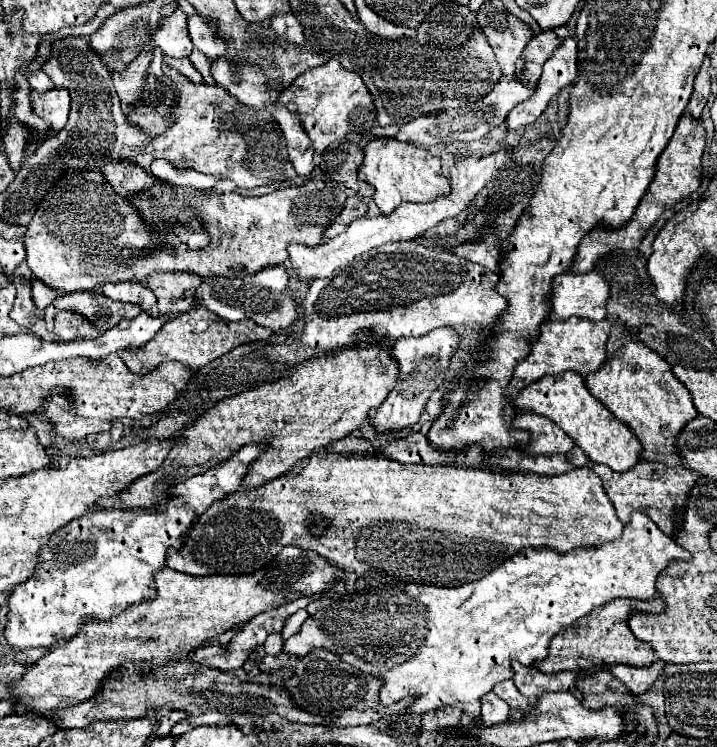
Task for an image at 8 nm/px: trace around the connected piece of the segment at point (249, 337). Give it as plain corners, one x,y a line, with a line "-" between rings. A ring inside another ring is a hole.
192,307
188,313
168,319
148,345
144,345
140,349
120,351
120,357
132,373
148,373
154,367
158,367
162,361
178,361
190,369
200,369
206,363
222,357
224,353
232,351
234,347
238,347
242,343
256,341
256,339
268,339
270,335
272,335
270,329
260,327
254,321
230,323
230,321
224,321
224,319
208,313
206,307

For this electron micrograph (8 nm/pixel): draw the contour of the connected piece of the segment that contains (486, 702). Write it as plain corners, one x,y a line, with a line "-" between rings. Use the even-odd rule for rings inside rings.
494,691
482,697
482,721
484,725
498,725
510,719
510,705
502,701

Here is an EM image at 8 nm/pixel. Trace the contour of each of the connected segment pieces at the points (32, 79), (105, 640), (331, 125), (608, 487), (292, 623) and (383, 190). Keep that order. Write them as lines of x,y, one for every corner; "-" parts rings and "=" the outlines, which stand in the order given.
42,71
30,73
30,75
28,75
28,83
30,83
30,87
32,87
34,91
38,91
40,95
46,93
46,91
50,91
50,89
54,87
54,83
52,83
52,81
48,79
48,75
44,75
=
284,547
264,569
248,573
248,575
206,575
206,577
196,577
188,573
178,573
170,567
164,567
154,573
156,581
156,597
130,605
124,613
114,615
106,621
102,619
84,619
80,625
80,631
70,637
68,641
60,641
52,651
48,651
44,657
40,657
30,669
22,675
22,679
14,681
10,685
10,693
16,699
14,703
36,711
38,715
46,717
48,711
62,709
62,707
74,707
82,701
88,701
90,697
96,695
100,681
104,675
116,667
120,667
124,661
130,659
148,659
154,663
168,663
168,661
178,661
186,659
192,649
196,649
200,643
222,635
228,629
236,629
246,625
254,615
262,611
276,609
280,605
296,601
306,595
318,595
328,589
342,577
338,575
338,567
324,559
322,555
314,551
304,551
300,547
=
336,59
296,77
294,83
278,97
278,103
284,107
288,103
296,105
302,127
318,155
322,155
326,147
344,141
344,135
366,133
372,125
376,125
376,109
364,81
356,73
344,69
=
640,461
636,467
632,467
630,471
624,471
624,473
616,473
604,464
595,463
592,469
604,483
604,491
610,497
612,505
616,507
618,519
624,525
628,523
628,519
634,511
642,511
650,519
654,519
666,535
674,533
674,519
678,517
678,511
684,509
686,497
688,497
692,485
696,483
696,479
700,479
700,475
696,471
690,471
684,467
666,467
662,463
656,465
656,463
646,463
646,461
=
300,609
284,621
284,627
282,630
283,640
287,640
292,635
295,635
300,631
302,624
308,618
309,614
306,609
=
376,137
366,143
364,161
358,167
358,177
376,189
374,201
384,215
392,213
402,201
428,203
451,189
448,177
442,173
440,157
434,157
426,149
398,141
394,137

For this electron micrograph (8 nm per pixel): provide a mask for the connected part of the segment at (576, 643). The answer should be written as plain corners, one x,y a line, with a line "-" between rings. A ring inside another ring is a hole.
614,599
612,603
606,603
604,607
596,607
596,611
590,611
568,629
568,633
558,635
552,641
552,657
546,657
542,661
536,661
534,667
544,673
560,673
560,671
578,671
578,669
592,669
602,665
630,665
630,667
648,667
656,653
652,647
640,639
636,639
628,627
628,615
632,611
644,611
644,613
660,613
664,607
662,599
654,601
640,601
640,599

